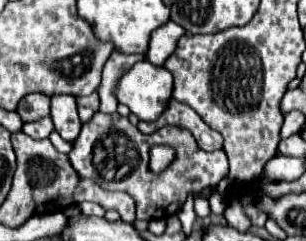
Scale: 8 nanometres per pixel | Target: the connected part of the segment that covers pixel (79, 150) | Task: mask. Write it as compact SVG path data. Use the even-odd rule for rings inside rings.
M96 112L94 118L82 126L68 158L82 178L92 178L106 190L130 194L138 208L138 220L152 220L176 214L188 192L200 192L218 184L228 174L228 158L222 152L224 150L204 152L196 144L190 130L182 130L178 126L164 126L154 134L142 134L134 124L130 124L128 118L122 118L120 114ZM154 144L168 144L178 152L176 160L160 174L154 174L148 166L148 150Z

